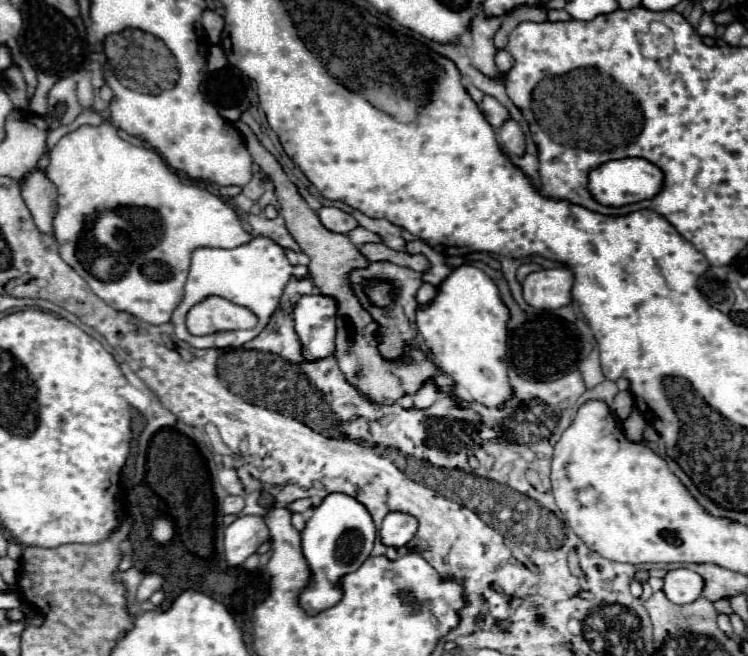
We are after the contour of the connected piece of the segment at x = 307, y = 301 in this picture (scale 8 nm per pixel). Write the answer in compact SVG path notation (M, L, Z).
M321 294L303 296L293 310L295 332L301 338L305 358L323 358L335 350L335 312L333 298Z

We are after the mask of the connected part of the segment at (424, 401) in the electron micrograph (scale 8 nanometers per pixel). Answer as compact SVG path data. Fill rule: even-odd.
M429 378L429 380L415 392L413 400L415 400L415 406L417 406L417 408L429 408L439 396L443 396L443 392L441 392L437 380L435 380L435 378Z

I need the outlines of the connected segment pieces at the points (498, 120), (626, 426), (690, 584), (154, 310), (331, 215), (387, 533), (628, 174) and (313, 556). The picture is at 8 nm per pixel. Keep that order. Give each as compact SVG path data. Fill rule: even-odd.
M483 96L481 100L481 110L487 118L487 122L493 126L493 128L499 128L505 118L509 118L509 112L505 110L505 106L501 102L497 102L493 96Z
M633 406L629 418L623 422L623 430L625 430L625 436L627 438L633 438L633 442L641 442L643 440L643 432L647 428L647 420L641 416L641 412Z
M685 568L671 570L663 578L663 592L675 604L689 604L697 600L701 596L701 588L703 588L701 576Z
M103 122L99 126L81 126L73 132L69 132L67 136L63 136L49 152L49 164L45 168L45 176L57 186L57 214L53 218L53 234L55 240L59 244L59 256L73 268L77 270L77 274L81 274L81 278L91 286L91 290L109 306L113 306L115 310L123 310L129 312L137 318L141 318L147 324L153 326L161 326L171 322L173 310L181 304L183 300L183 286L187 280L187 272L189 272L189 262L191 262L191 254L197 248L237 248L241 244L247 244L253 240L253 236L249 232L243 230L239 216L235 214L233 208L229 208L219 196L207 192L205 188L193 186L193 184L183 184L181 178L173 172L173 168L169 168L169 164L161 158L159 152L151 150L151 148L143 148L143 146L135 146L127 140L123 140L117 134L117 128L109 122Z
M321 208L319 210L319 218L323 222L323 226L331 232L339 232L339 234L347 234L351 232L353 228L357 228L357 220L343 212L343 210L337 210L337 208Z
M389 512L379 530L379 538L387 546L405 546L417 534L417 518L407 512Z
M625 158L625 160L605 162L603 166L591 170L589 190L601 204L625 206L657 194L657 190L661 190L661 170L657 170L657 166L653 166L651 162L645 162L643 158Z
M331 492L315 508L313 516L307 520L305 530L301 532L303 554L313 572L311 586L301 594L301 606L309 614L317 614L341 600L341 590L337 588L337 580L341 578L341 574L357 570L369 558L375 544L375 536L377 536L377 528L373 524L369 510L353 496Z

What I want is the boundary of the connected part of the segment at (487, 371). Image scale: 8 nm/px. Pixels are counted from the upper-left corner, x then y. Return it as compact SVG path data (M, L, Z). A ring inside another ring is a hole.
M465 262L453 268L437 288L437 298L429 308L417 308L415 322L441 370L445 370L469 398L485 406L503 406L511 394L503 362L507 350L507 318L509 310L499 296L497 284L481 268Z

